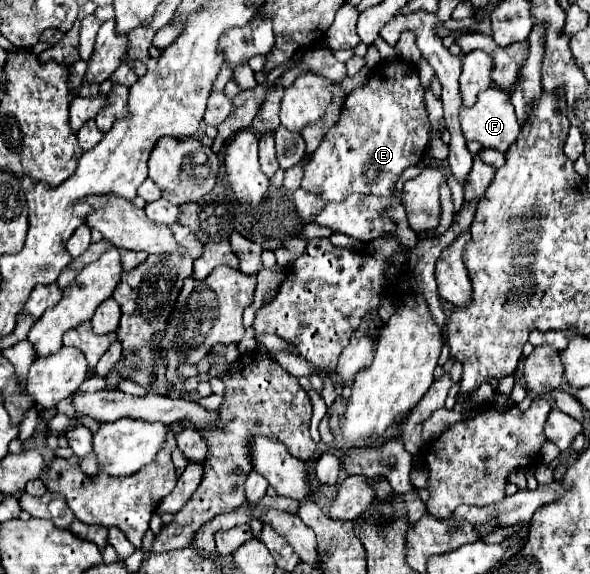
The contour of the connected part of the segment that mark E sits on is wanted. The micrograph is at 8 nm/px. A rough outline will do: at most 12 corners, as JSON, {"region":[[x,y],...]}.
{"region":[[418,65],[372,69],[304,165],[326,203],[388,197],[430,137]]}

